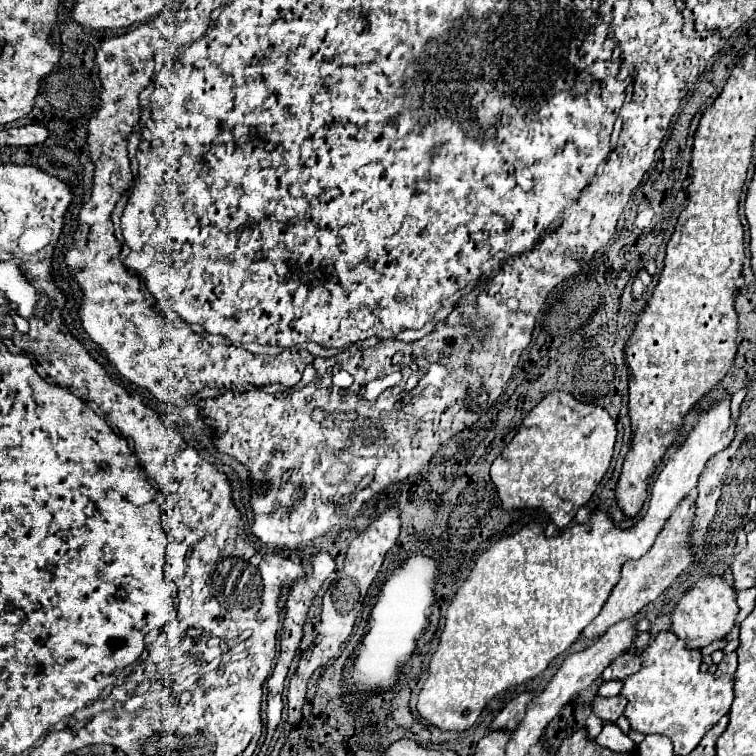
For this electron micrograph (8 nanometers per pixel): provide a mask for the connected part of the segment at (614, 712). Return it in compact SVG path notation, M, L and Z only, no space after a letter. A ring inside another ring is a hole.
M622 694L612 696L612 698L598 696L598 698L594 700L594 704L592 704L592 710L594 710L594 714L598 714L604 722L616 722L616 720L622 716L626 704L628 704L628 702L626 702L626 698L624 698Z

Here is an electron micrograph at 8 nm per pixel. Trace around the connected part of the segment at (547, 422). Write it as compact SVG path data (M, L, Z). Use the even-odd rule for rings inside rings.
M550 392L524 418L514 440L502 450L502 454L492 464L490 476L498 488L498 496L502 500L504 510L512 512L512 510L542 508L558 530L568 528L576 516L576 510L590 500L602 476L606 474L612 460L614 442L616 442L616 424L602 406L578 402L566 392Z

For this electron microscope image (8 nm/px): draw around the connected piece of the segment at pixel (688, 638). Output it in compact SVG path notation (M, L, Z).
M706 576L698 584L694 584L676 604L672 612L672 630L686 642L688 648L704 648L712 642L726 638L736 626L736 616L738 616L736 590L730 588L718 576Z

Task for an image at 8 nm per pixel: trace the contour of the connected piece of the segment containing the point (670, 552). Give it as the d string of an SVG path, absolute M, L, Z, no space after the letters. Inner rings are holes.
M694 494L686 496L686 500L678 506L678 512L674 512L674 516L664 524L664 528L658 534L658 540L656 540L654 548L648 552L648 556L642 556L642 560L626 562L622 566L622 578L614 586L614 592L610 594L606 606L592 620L592 624L588 624L584 628L586 638L600 638L616 622L620 622L624 618L632 618L634 614L638 614L646 604L654 602L676 580L676 576L686 566L690 566L690 562L694 558L690 544L688 544L688 532L690 532L692 520L694 520Z

